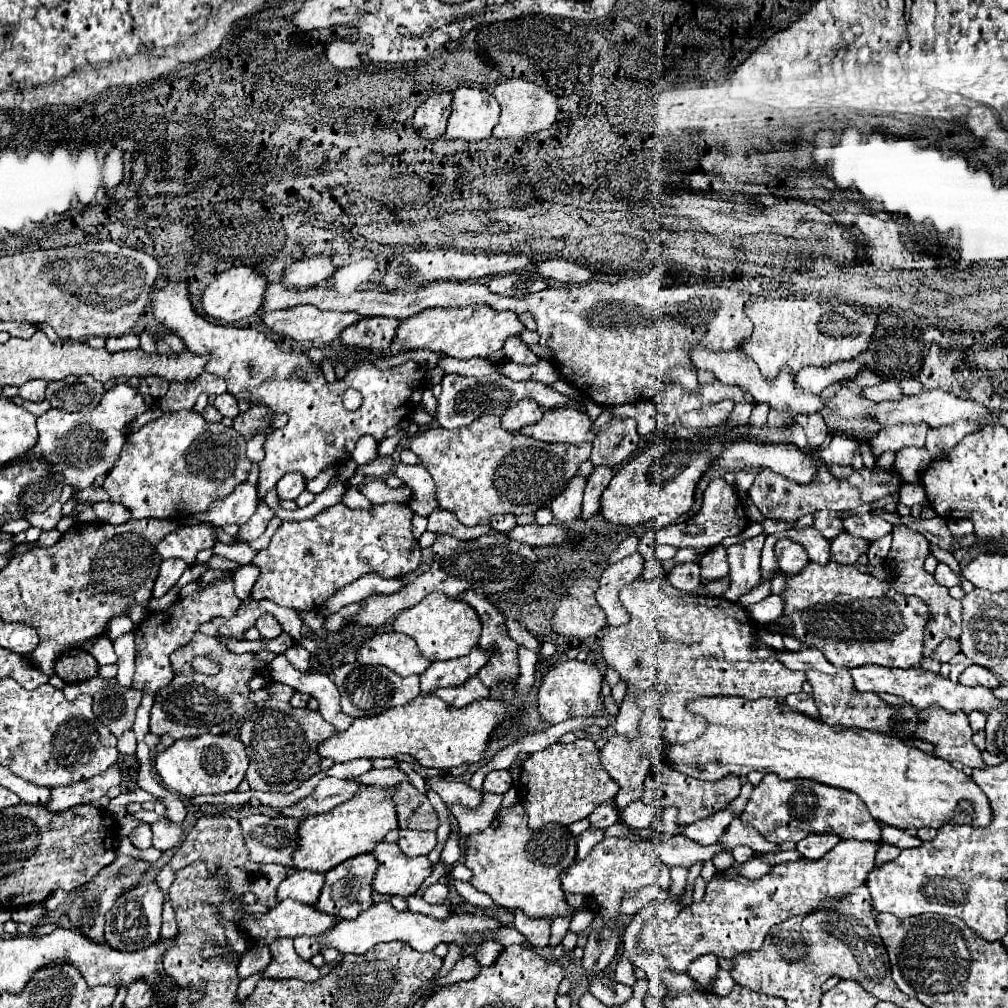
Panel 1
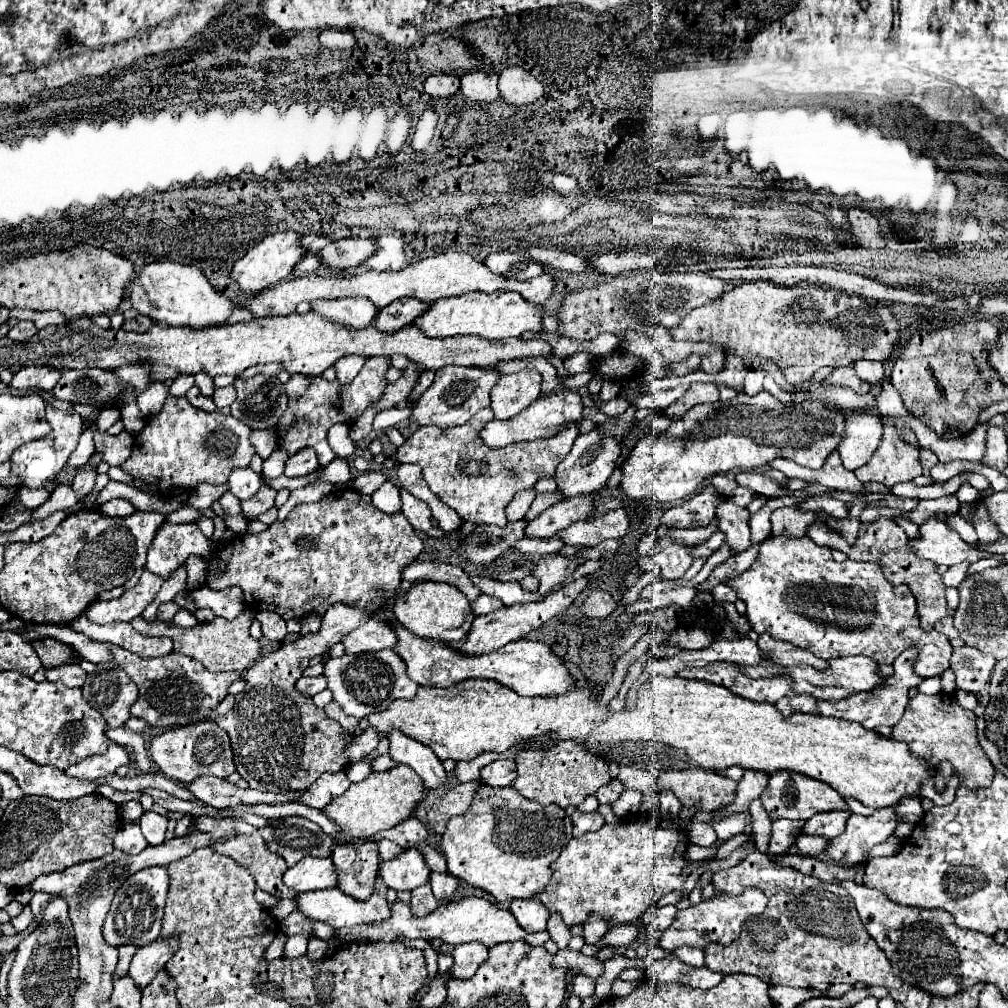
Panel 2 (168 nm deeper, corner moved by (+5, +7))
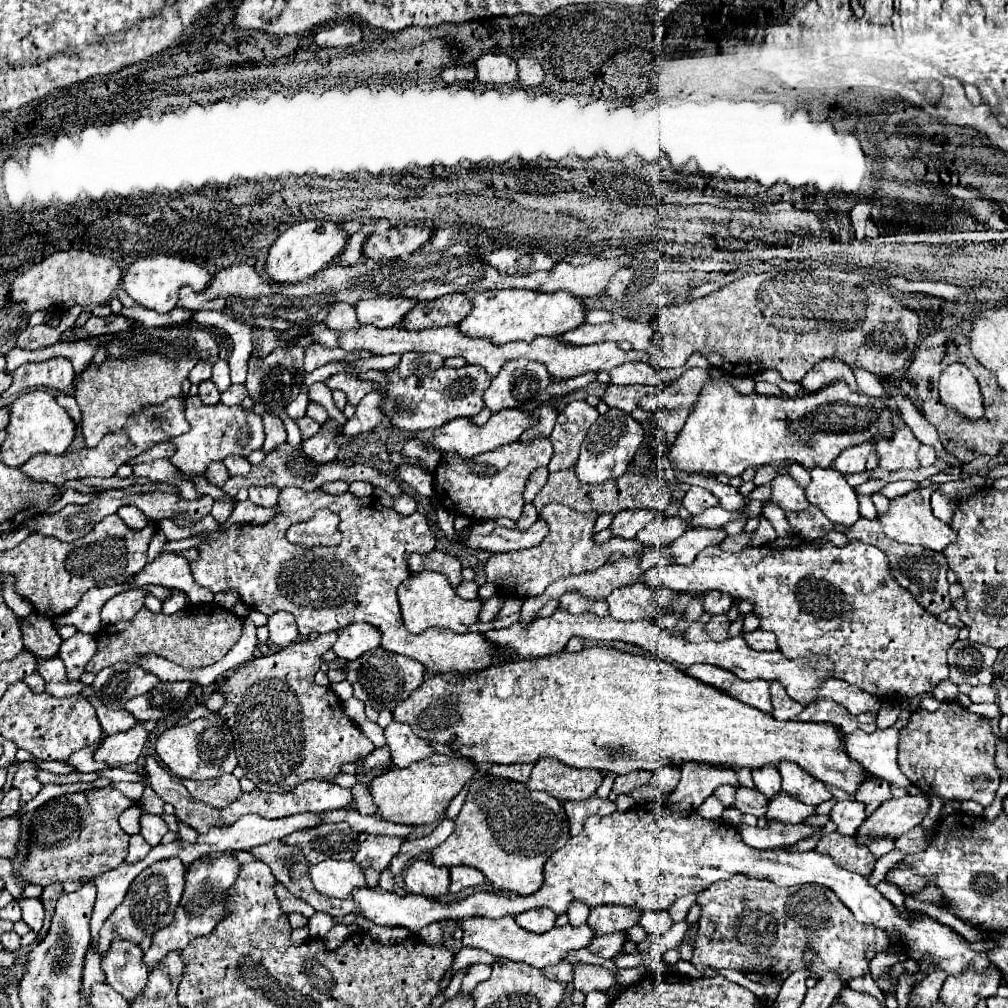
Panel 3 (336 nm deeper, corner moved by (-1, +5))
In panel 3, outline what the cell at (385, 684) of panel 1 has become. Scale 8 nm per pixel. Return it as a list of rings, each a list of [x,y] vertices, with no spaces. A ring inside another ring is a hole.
[[[382,647],[364,653],[356,661],[348,661],[348,663],[340,665],[340,669],[344,669],[346,681],[354,689],[354,697],[360,699],[364,705],[370,705],[376,711],[394,709],[398,703],[408,699],[408,695],[416,687],[420,687],[426,677],[426,669],[418,661],[404,657],[404,655],[386,653],[386,649],[382,649]]]

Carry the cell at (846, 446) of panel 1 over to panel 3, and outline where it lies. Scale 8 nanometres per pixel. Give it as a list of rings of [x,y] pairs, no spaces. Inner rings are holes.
[[[866,441],[854,447],[848,447],[844,453],[840,453],[834,461],[834,469],[840,473],[862,473],[866,469],[866,459],[872,453],[874,441]]]

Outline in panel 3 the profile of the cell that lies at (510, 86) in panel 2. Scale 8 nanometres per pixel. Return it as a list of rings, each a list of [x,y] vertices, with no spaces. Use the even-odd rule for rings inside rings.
[[[518,59],[518,81],[524,89],[534,89],[542,85],[544,71],[536,59]]]

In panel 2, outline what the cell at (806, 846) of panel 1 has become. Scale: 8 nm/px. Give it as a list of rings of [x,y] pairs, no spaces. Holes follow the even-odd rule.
[[[838,809],[838,811],[824,811],[810,817],[804,825],[806,835],[822,835],[826,839],[834,839],[840,833],[844,833],[844,825],[850,817],[850,809]]]

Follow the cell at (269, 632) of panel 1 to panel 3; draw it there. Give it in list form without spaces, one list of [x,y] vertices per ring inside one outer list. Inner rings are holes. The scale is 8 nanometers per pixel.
[[[278,611],[278,613],[270,615],[266,627],[270,629],[270,639],[280,647],[286,647],[286,645],[294,643],[296,637],[298,637],[294,617],[290,613],[284,613],[284,611]]]

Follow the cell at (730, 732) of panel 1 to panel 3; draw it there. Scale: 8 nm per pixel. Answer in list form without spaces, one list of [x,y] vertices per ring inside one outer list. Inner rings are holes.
[[[584,647],[578,653],[558,653],[558,655],[550,655],[550,657],[542,657],[542,659],[522,659],[522,661],[514,661],[514,663],[504,663],[504,665],[496,665],[496,667],[488,667],[482,671],[474,671],[468,677],[458,675],[458,673],[444,673],[444,675],[434,675],[428,677],[416,691],[412,691],[412,695],[402,701],[400,705],[396,705],[392,709],[394,721],[404,721],[412,727],[412,731],[430,741],[430,743],[446,743],[450,745],[450,749],[456,755],[462,755],[474,763],[536,763],[542,757],[554,757],[560,763],[568,765],[568,767],[590,767],[590,769],[600,769],[606,773],[616,773],[616,775],[624,775],[630,771],[656,771],[664,765],[674,765],[680,767],[686,761],[696,761],[696,763],[710,763],[710,765],[728,765],[734,769],[740,767],[748,767],[748,769],[760,769],[766,765],[780,765],[782,761],[792,761],[796,765],[800,765],[804,771],[808,771],[810,775],[814,775],[816,779],[820,779],[822,783],[828,785],[836,785],[840,789],[844,789],[846,793],[854,795],[860,785],[868,779],[872,779],[870,773],[866,773],[862,769],[862,765],[858,765],[858,761],[850,761],[850,757],[846,757],[844,749],[842,749],[842,733],[838,731],[836,725],[826,725],[826,723],[804,723],[804,721],[778,721],[768,713],[762,713],[746,703],[740,703],[738,699],[722,693],[720,689],[714,689],[712,685],[706,685],[690,675],[686,675],[684,671],[676,669],[672,663],[666,661],[658,661],[658,659],[646,659],[646,657],[638,657],[638,655],[630,655],[630,653],[620,653],[618,649],[610,649],[610,647]]]

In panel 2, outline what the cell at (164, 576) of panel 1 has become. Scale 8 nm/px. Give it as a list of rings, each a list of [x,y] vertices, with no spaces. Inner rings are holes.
[[[142,571],[142,577],[136,583],[136,587],[124,591],[124,595],[118,599],[110,599],[110,601],[96,599],[92,607],[86,611],[86,615],[90,621],[100,625],[112,621],[130,621],[152,603],[160,587],[162,587],[162,579],[156,579],[156,575]]]

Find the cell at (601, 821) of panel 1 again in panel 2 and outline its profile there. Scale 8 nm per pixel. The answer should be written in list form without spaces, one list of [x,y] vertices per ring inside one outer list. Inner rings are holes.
[[[612,779],[608,785],[604,785],[604,787],[600,787],[596,791],[596,797],[598,797],[600,803],[612,803],[612,801],[616,801],[620,797],[622,791],[624,791],[622,781],[620,779]]]

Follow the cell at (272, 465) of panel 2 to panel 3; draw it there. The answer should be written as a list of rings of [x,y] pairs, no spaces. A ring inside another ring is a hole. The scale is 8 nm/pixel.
[[[285,409],[280,413],[279,417],[282,419],[286,432],[287,432],[287,442],[292,446],[300,445],[302,442],[300,430],[295,421],[292,421],[290,417],[288,417]]]

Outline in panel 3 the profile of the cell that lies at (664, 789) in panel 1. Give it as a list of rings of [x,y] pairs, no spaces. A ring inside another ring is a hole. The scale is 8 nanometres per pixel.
[[[746,787],[736,789],[734,807],[740,809],[742,813],[750,813],[750,815],[760,817],[762,813],[766,813],[766,803],[768,803],[768,799],[760,791],[746,789]]]

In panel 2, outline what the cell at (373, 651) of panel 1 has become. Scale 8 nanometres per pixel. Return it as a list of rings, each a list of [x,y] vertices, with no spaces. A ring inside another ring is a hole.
[[[368,619],[354,631],[350,631],[344,639],[344,653],[346,655],[356,655],[364,651],[380,651],[380,649],[392,649],[396,643],[396,633],[392,631],[390,625],[378,619]]]

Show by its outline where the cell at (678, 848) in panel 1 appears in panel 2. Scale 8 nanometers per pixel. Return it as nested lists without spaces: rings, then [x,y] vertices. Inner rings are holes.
[[[732,813],[732,815],[726,815],[724,819],[720,819],[716,825],[714,825],[714,831],[718,835],[718,839],[730,839],[738,833],[744,831],[746,825],[752,823],[752,817],[750,813]]]

